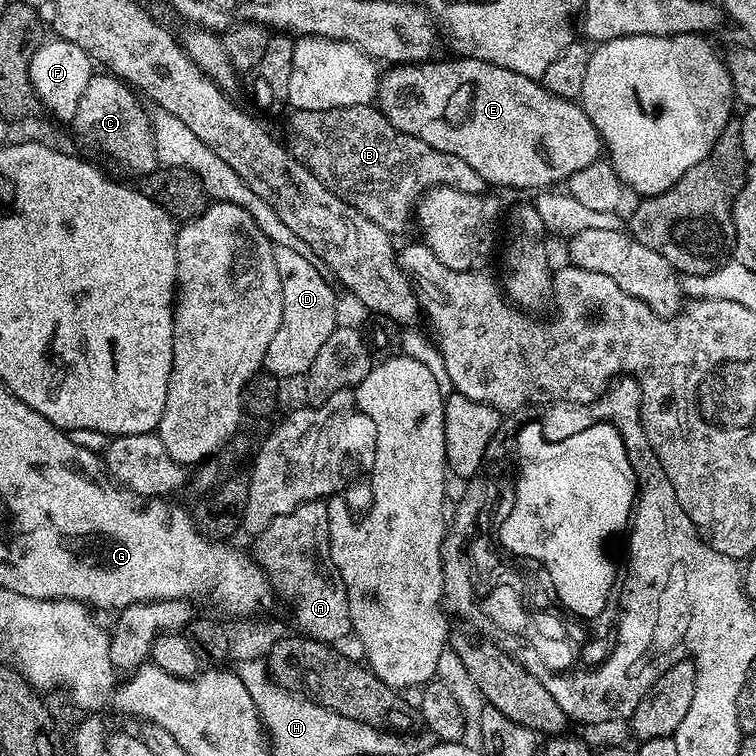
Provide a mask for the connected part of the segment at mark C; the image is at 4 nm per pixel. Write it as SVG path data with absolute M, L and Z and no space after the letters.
M93 74L90 78L90 86L86 86L86 94L78 102L78 114L70 121L71 127L76 127L76 132L88 144L93 144L100 152L105 152L112 160L117 160L124 168L137 172L137 177L151 176L157 171L160 159L154 146L154 134L152 133L152 121L149 109L144 109L141 97L133 89L129 88L123 80L119 80L111 74Z

